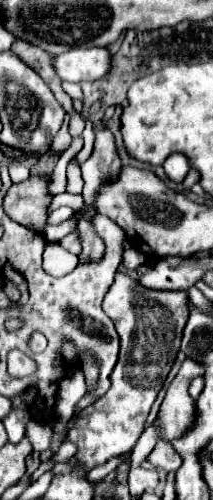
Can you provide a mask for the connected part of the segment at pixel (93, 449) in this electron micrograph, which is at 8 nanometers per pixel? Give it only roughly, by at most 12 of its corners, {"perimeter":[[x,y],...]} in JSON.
{"perimeter":[[121,271],[103,311],[121,337],[111,389],[77,413],[89,471],[133,451],[173,367],[185,291]]}

